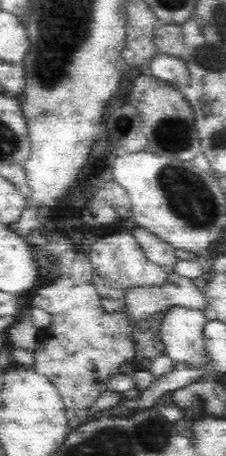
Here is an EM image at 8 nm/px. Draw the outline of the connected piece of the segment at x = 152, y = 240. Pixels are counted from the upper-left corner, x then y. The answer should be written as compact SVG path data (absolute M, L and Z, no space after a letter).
M143 227L129 229L128 232L134 237L136 243L140 245L144 256L149 261L163 266L169 273L173 271L174 265L178 259L173 252L175 248L166 241L160 240L158 235L154 235Z

